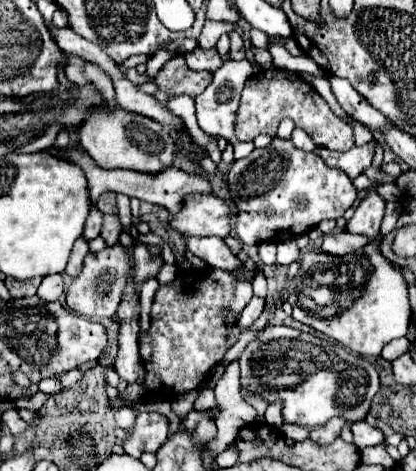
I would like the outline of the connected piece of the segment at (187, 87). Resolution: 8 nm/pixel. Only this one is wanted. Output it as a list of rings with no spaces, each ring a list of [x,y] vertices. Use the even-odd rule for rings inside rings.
[[[176,53],[170,61],[164,63],[160,73],[154,77],[154,83],[158,85],[158,91],[154,93],[154,99],[158,103],[166,105],[172,97],[188,95],[196,99],[210,83],[212,73],[210,71],[194,71],[186,65],[186,59],[182,53]]]

